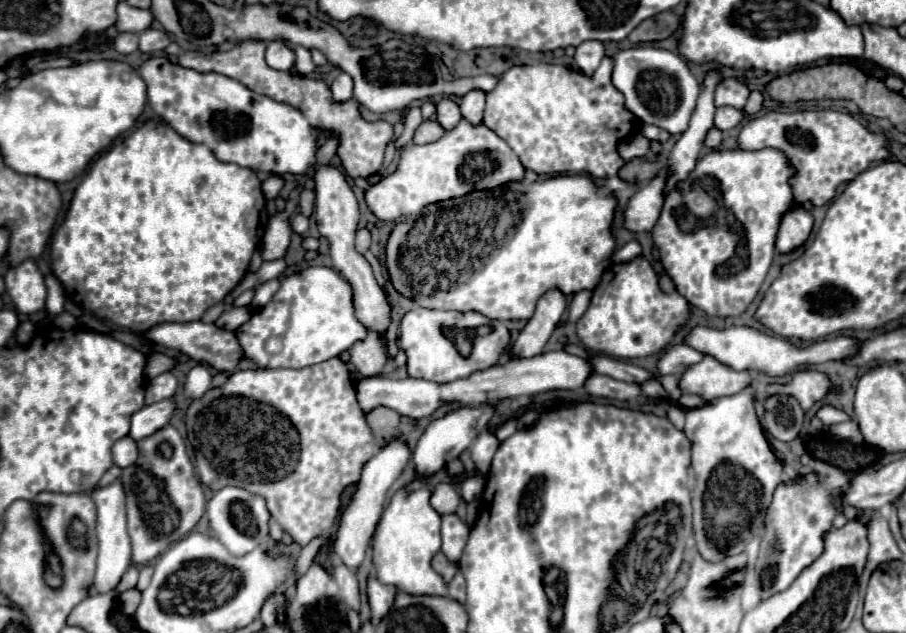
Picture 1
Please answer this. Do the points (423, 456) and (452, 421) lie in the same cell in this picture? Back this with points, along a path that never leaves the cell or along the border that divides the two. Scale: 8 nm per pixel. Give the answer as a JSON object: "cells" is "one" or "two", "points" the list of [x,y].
{"cells":"one","points":[[434,438]]}

